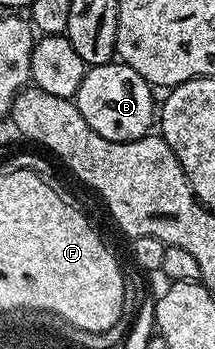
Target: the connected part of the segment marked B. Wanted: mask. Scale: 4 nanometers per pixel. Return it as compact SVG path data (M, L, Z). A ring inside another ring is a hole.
M121 62L96 64L87 67L84 82L80 82L80 90L76 103L80 114L84 114L84 122L100 134L100 138L112 142L132 142L147 135L156 124L156 100L152 86L132 66Z

